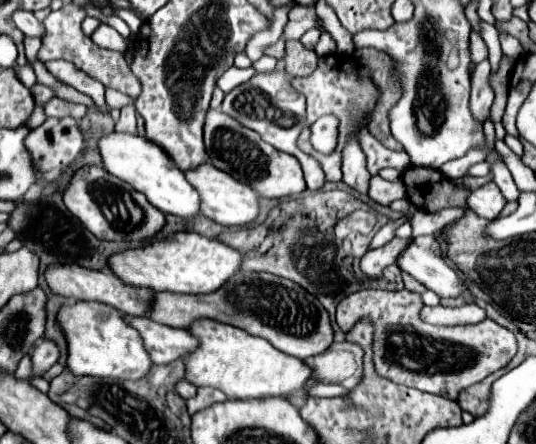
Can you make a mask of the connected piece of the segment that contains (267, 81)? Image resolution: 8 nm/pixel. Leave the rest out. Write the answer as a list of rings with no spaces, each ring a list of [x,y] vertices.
[[[284,69],[256,73],[248,83],[244,83],[240,87],[234,87],[230,93],[226,93],[226,97],[222,101],[222,111],[226,115],[234,117],[244,127],[256,131],[266,143],[270,143],[278,151],[294,155],[302,165],[308,189],[316,191],[324,185],[326,179],[324,179],[322,167],[316,163],[316,159],[304,155],[296,145],[298,135],[306,127],[306,101],[298,91],[294,91],[294,87],[288,81],[288,75],[286,75]]]

